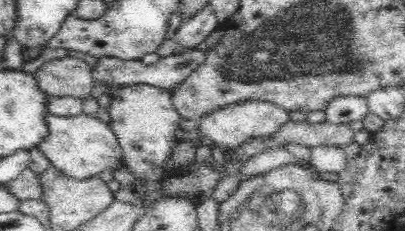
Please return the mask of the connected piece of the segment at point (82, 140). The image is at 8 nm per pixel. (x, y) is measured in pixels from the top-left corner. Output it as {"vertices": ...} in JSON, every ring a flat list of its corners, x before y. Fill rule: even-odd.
{"vertices":[[84,113,74,117,48,114,46,123,49,127,48,138,36,146,51,162,51,166,62,171,64,175,84,180,98,176,110,168,116,170,120,164,123,165,123,150,110,123]]}

